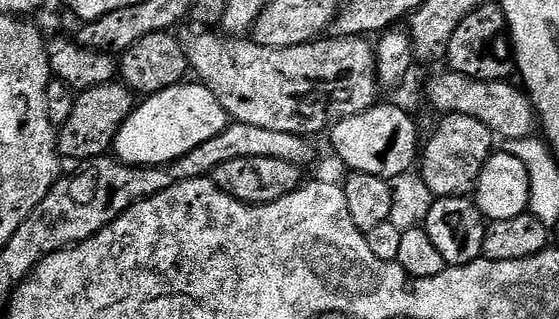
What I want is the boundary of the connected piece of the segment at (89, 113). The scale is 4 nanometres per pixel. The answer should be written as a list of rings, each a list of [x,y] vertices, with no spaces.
[[[120,81],[79,92],[74,113],[70,113],[66,125],[58,129],[58,150],[61,156],[65,160],[86,159],[84,161],[95,161],[100,156],[107,156],[113,150],[113,143],[123,123],[133,113],[132,98],[134,98],[132,88]]]

